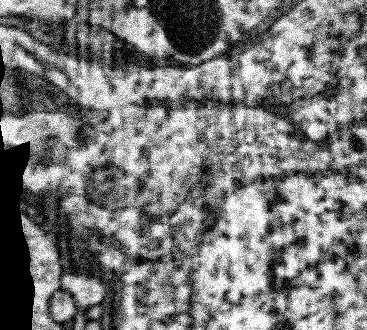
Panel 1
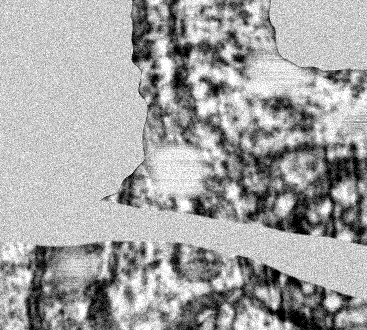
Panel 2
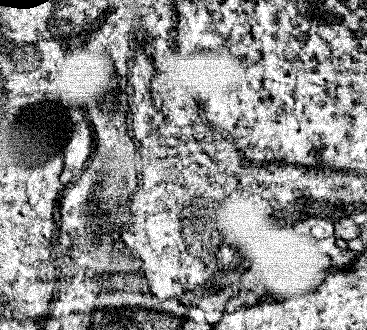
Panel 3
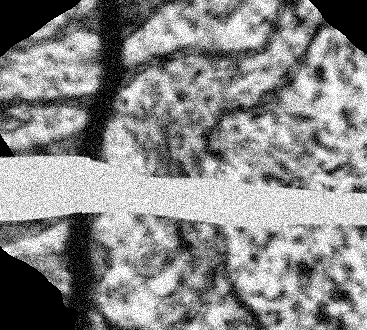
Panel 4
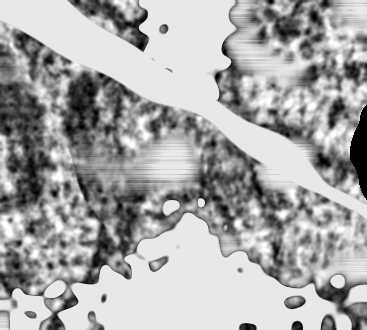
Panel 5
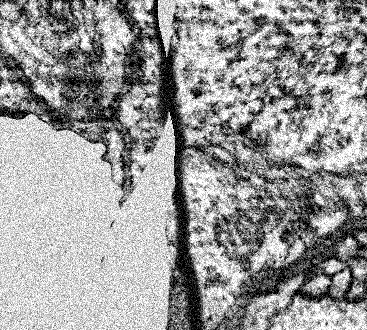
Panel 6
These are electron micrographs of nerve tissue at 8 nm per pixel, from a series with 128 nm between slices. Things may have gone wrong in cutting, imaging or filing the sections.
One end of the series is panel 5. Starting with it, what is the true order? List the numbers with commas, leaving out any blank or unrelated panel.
5, 4, 1, 6, 2, 3

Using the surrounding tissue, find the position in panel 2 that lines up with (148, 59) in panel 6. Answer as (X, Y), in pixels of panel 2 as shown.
(155, 35)

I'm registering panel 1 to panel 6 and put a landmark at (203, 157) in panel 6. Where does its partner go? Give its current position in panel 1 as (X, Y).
(203, 162)

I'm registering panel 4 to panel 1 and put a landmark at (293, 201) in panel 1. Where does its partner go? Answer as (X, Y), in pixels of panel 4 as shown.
(247, 135)

